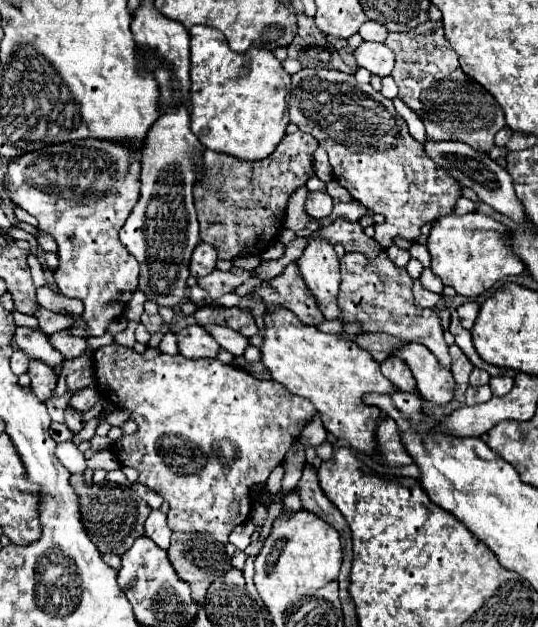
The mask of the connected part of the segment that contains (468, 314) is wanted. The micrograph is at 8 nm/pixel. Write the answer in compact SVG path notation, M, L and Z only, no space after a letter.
M465 302L457 308L459 312L459 320L461 320L461 326L463 328L473 328L475 324L475 318L477 318L477 312L479 312L479 304L477 302Z

